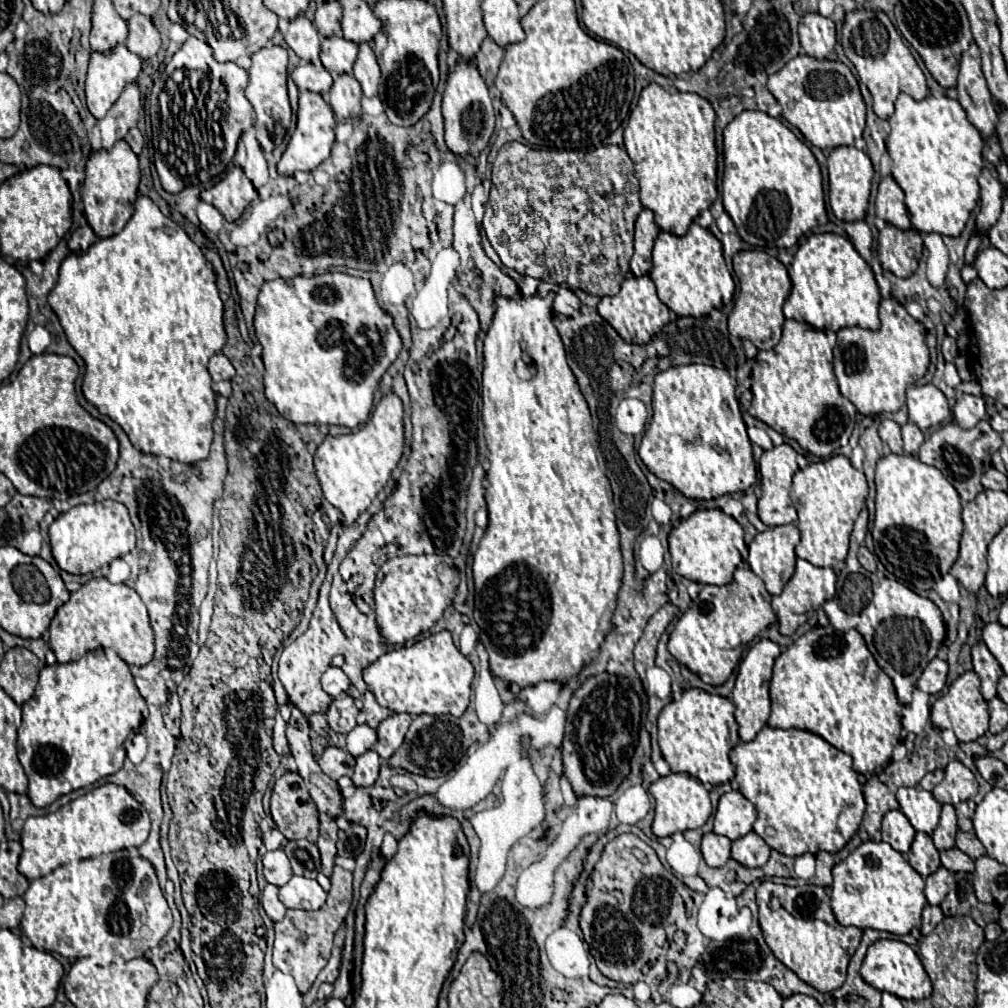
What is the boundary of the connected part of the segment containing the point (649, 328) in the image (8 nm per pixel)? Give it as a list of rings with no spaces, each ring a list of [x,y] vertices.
[[[650,275],[630,277],[622,283],[620,291],[612,297],[602,297],[598,303],[598,313],[624,337],[628,343],[646,343],[654,333],[658,333],[670,321],[670,309],[658,299],[656,287]]]

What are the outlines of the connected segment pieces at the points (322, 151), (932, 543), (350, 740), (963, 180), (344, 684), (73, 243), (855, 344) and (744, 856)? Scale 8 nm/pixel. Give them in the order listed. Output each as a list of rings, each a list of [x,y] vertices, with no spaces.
[[[300,91],[296,131],[276,165],[278,173],[294,175],[296,171],[314,171],[324,159],[330,157],[330,149],[334,145],[334,127],[336,127],[336,121],[328,103],[320,95],[312,95],[312,91]]]
[[[890,453],[876,465],[876,519],[872,537],[882,565],[916,591],[928,591],[958,559],[962,535],[962,505],[958,491],[940,469],[912,455]]]
[[[356,725],[348,737],[346,737],[346,743],[348,743],[348,751],[352,757],[358,757],[362,755],[364,751],[368,751],[374,743],[376,743],[376,731],[370,729],[368,725]]]
[[[900,93],[896,111],[888,121],[892,131],[886,147],[894,161],[892,177],[906,193],[904,203],[910,211],[912,227],[920,233],[960,235],[980,197],[978,175],[984,165],[980,133],[968,123],[962,105],[946,95],[928,95],[922,101],[914,101],[910,95]]]
[[[330,667],[324,675],[322,675],[322,687],[328,695],[336,697],[340,695],[342,691],[346,691],[350,687],[350,679],[346,677],[346,673],[340,669],[340,667]]]
[[[84,223],[84,225],[80,225],[74,233],[72,233],[72,237],[70,237],[70,241],[68,241],[68,247],[70,247],[70,251],[86,251],[88,249],[88,243],[94,243],[98,237],[96,237],[96,233],[92,231],[92,227],[88,225],[88,223]]]
[[[894,297],[882,299],[880,301],[880,329],[878,331],[870,331],[870,329],[862,329],[862,327],[844,327],[838,331],[838,345],[834,349],[834,373],[840,385],[840,393],[850,399],[856,409],[862,415],[880,415],[880,413],[894,413],[898,411],[904,403],[906,403],[906,389],[910,385],[914,385],[928,369],[930,363],[930,355],[928,355],[928,347],[924,341],[924,335],[920,331],[920,323],[908,315],[908,311],[904,309],[904,305],[900,301],[896,301]]]
[[[754,831],[732,841],[732,857],[746,867],[762,867],[770,857],[768,843]]]

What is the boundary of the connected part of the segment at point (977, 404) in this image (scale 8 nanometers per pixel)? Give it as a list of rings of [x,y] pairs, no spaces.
[[[962,393],[954,405],[954,421],[960,427],[974,427],[986,415],[986,405],[982,395],[966,395]]]

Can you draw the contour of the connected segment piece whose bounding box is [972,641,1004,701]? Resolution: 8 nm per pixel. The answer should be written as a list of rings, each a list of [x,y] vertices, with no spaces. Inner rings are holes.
[[[984,641],[972,645],[972,665],[982,681],[982,695],[986,701],[990,701],[996,695],[996,685],[1004,671],[1000,663],[994,659],[994,655],[988,651]]]

